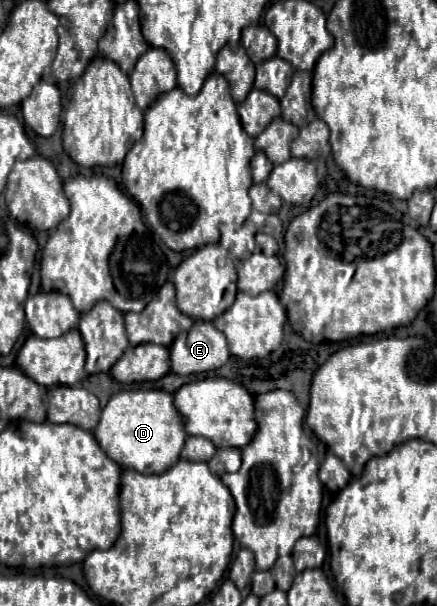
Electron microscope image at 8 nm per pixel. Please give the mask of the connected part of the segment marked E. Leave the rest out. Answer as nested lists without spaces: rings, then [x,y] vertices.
[[[196,321],[170,345],[170,365],[178,375],[192,375],[220,369],[230,359],[228,343],[208,321]]]

